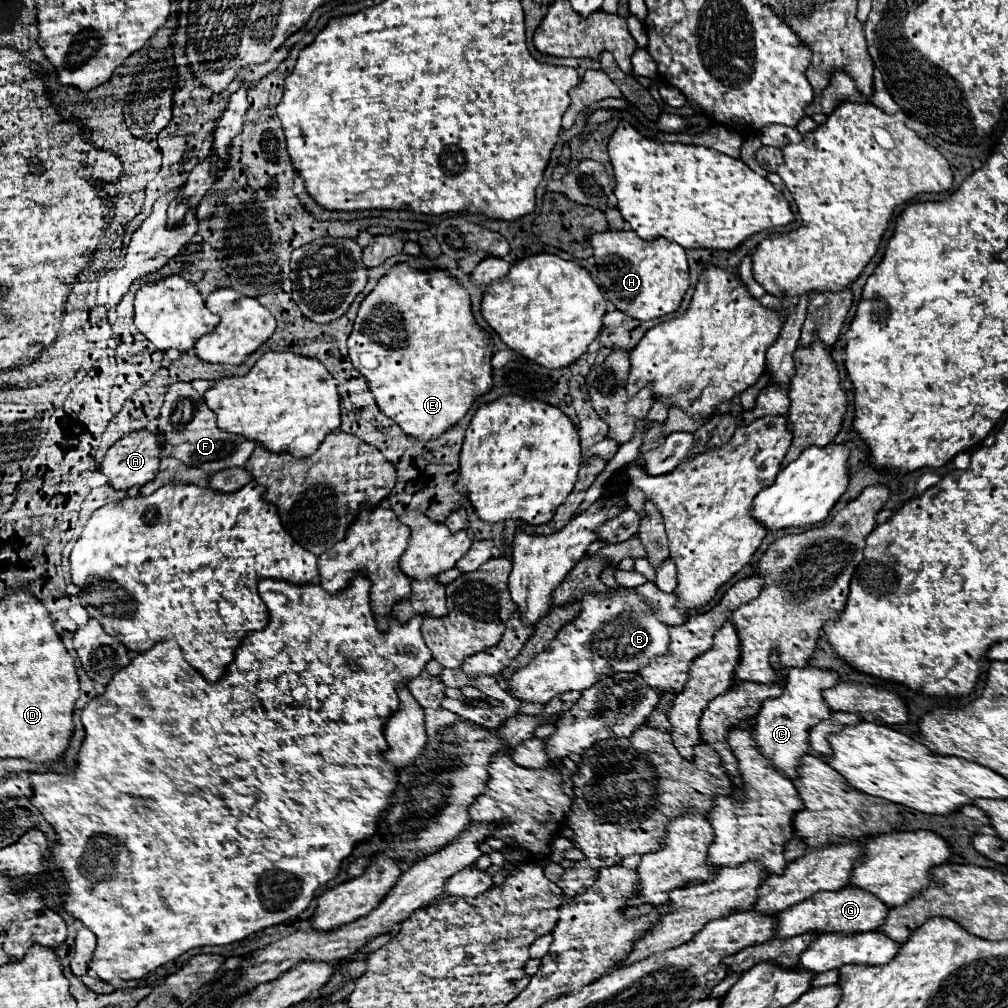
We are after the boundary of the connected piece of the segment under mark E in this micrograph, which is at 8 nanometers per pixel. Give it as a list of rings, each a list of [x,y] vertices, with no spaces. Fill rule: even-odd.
[[[406,261],[404,263],[398,263],[394,265],[380,281],[378,285],[374,287],[374,291],[360,303],[360,309],[358,309],[358,315],[356,315],[356,321],[354,321],[354,329],[348,337],[348,351],[350,351],[350,361],[352,365],[364,375],[366,383],[368,383],[368,389],[372,391],[380,411],[394,419],[402,429],[404,433],[412,435],[412,437],[418,437],[418,439],[436,439],[440,433],[444,433],[448,427],[452,427],[454,423],[458,423],[466,411],[470,409],[470,405],[474,403],[474,399],[478,395],[484,395],[486,391],[490,391],[492,387],[492,365],[490,365],[490,359],[492,359],[492,353],[494,353],[494,339],[488,331],[484,331],[476,319],[474,319],[474,313],[472,313],[472,303],[470,303],[470,293],[464,289],[464,285],[454,277],[450,275],[446,269],[430,269],[430,271],[418,271],[414,267],[410,267]]]

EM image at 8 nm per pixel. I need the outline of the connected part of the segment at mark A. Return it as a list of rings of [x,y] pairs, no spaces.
[[[150,429],[130,431],[126,437],[118,439],[106,451],[100,471],[108,477],[108,483],[114,489],[130,489],[132,485],[144,485],[144,483],[152,481],[156,477],[156,473],[158,473],[162,441],[164,441],[164,435],[160,431],[150,431]]]

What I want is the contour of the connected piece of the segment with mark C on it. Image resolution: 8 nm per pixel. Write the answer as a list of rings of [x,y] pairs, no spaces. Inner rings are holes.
[[[792,667],[788,671],[788,683],[780,697],[768,699],[762,703],[756,719],[754,719],[754,737],[758,743],[758,749],[764,751],[764,755],[770,759],[770,763],[784,771],[786,777],[796,777],[798,759],[806,753],[812,753],[808,745],[808,731],[822,719],[828,719],[832,715],[832,709],[824,705],[824,689],[840,683],[842,677],[834,669],[820,669],[820,667]]]

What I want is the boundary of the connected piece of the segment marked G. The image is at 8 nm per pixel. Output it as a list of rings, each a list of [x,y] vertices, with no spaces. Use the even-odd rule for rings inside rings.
[[[846,885],[842,889],[838,889],[836,893],[832,891],[820,891],[816,895],[812,895],[806,901],[800,901],[788,909],[784,909],[782,913],[778,913],[778,929],[776,929],[776,937],[792,937],[792,935],[800,935],[800,933],[808,933],[808,931],[816,931],[816,933],[858,933],[858,931],[874,931],[878,929],[884,919],[888,915],[888,905],[880,903],[872,893],[854,887],[854,885]]]

